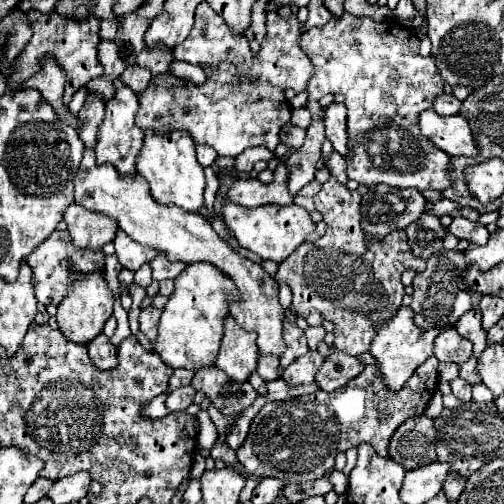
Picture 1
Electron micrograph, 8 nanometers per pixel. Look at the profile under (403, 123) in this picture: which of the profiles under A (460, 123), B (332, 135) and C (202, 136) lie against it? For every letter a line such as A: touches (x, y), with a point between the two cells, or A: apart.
A: touches (427, 137)
B: touches (346, 129)
C: touches (308, 59)

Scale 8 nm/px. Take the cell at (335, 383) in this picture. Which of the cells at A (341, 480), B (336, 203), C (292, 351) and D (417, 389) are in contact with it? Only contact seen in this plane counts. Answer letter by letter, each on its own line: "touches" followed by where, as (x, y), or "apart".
A: apart
B: touches (344, 352)
C: apart
D: touches (346, 384)

